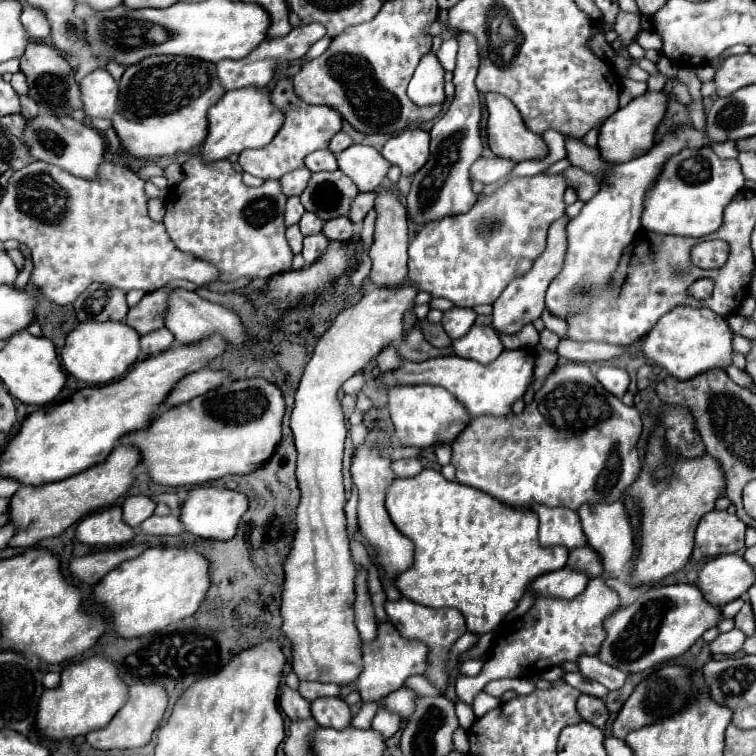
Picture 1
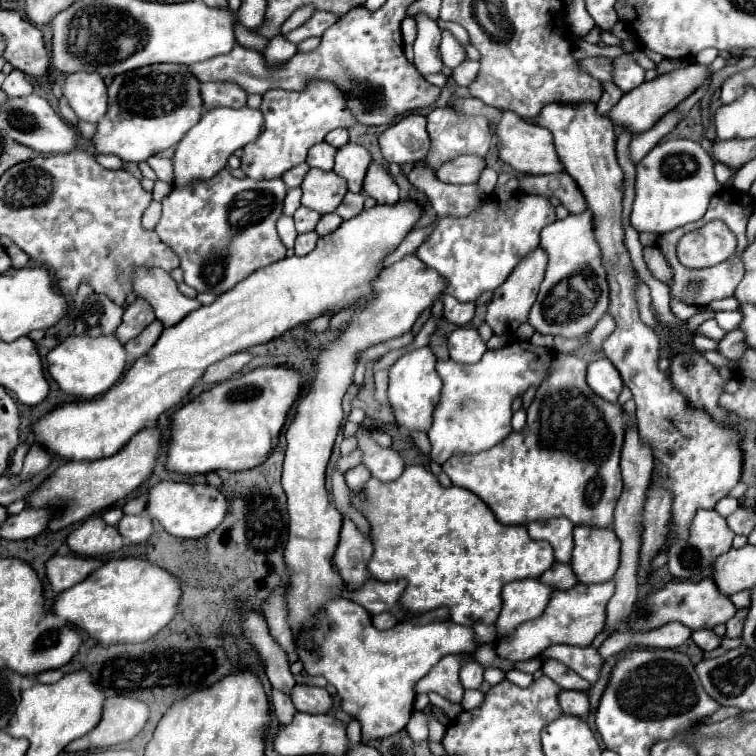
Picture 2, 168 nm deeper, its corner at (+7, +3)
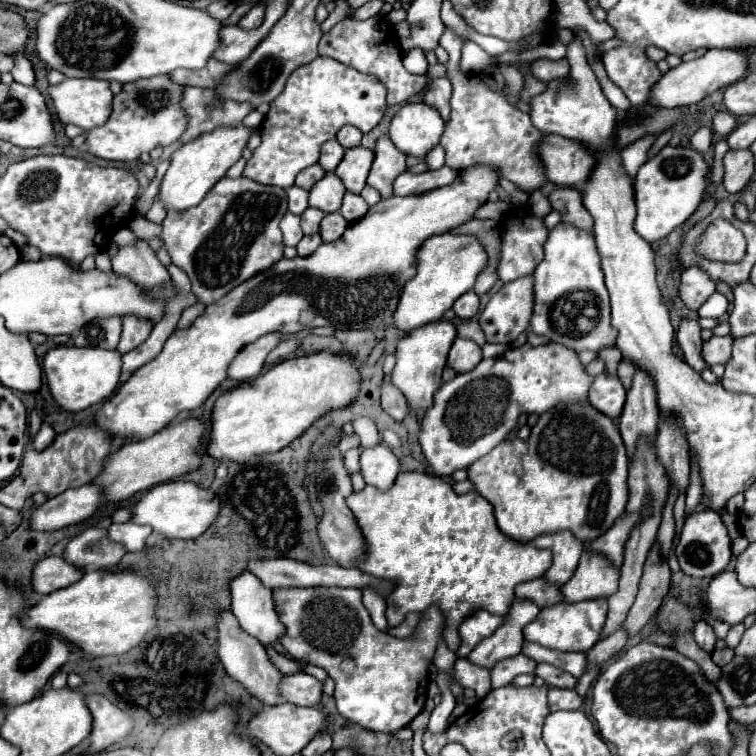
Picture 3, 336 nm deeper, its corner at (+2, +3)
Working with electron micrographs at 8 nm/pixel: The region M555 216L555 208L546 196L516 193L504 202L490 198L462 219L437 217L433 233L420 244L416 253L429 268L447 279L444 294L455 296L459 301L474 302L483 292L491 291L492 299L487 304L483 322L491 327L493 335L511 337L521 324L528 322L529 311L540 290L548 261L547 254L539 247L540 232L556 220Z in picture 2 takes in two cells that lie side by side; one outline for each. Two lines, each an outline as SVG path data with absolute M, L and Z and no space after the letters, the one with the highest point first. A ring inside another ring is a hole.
M516 193L504 202L490 198L462 219L437 217L433 233L420 244L416 253L429 268L434 268L440 276L447 279L444 294L455 296L459 301L474 302L483 292L493 293L508 280L515 266L539 247L540 232L556 220L555 216L555 208L546 196Z
M537 247L537 249L530 255L527 255L522 262L519 262L512 274L508 276L508 280L503 282L502 286L496 288L492 293L492 299L487 304L486 315L484 317L484 323L487 323L493 335L508 335L513 336L517 328L528 322L529 311L540 290L541 281L545 274L545 269L547 267L547 254Z

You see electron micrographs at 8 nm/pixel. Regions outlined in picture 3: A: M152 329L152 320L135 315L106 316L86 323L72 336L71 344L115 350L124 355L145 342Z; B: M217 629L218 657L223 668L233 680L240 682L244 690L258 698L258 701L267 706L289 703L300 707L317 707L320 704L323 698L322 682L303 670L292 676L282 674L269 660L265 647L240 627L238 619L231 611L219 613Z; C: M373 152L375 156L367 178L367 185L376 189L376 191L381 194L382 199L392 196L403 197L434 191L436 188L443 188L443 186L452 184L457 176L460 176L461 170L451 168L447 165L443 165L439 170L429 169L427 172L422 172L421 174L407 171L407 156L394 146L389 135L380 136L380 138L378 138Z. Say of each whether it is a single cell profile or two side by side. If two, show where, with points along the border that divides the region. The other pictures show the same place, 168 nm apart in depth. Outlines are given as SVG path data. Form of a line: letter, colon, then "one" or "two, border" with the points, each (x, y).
A: two, border (122, 317), (122, 329), (115, 349)
B: two, border (284, 675), (280, 680), (278, 688), (285, 702)
C: two, border (406, 171), (404, 170), (393, 182), (393, 195)

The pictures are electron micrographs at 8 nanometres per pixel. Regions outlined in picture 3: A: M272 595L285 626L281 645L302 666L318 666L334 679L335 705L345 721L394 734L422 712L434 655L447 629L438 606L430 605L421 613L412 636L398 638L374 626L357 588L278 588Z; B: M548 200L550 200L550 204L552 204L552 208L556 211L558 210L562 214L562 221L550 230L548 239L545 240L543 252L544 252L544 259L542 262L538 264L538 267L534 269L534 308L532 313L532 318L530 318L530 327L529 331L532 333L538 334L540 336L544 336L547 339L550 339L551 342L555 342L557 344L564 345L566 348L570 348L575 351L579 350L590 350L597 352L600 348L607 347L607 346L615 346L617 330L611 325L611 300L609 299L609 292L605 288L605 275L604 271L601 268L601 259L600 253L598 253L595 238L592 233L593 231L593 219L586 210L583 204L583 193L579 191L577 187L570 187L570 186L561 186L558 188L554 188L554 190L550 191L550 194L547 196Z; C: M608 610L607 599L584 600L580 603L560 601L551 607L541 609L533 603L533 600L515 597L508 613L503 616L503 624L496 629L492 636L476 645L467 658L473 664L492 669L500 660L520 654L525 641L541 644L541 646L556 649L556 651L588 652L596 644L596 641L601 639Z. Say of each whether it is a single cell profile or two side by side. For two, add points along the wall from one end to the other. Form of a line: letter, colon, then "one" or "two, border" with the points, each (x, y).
A: one
B: two, border (562, 221), (569, 222), (576, 227), (591, 232)
C: two, border (541, 609), (537, 616), (523, 629), (522, 635), (525, 640)

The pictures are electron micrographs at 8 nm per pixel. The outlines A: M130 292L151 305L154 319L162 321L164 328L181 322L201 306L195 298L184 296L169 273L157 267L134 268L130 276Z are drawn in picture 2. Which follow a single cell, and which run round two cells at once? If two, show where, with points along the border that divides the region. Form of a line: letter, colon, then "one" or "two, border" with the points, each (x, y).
A: one

